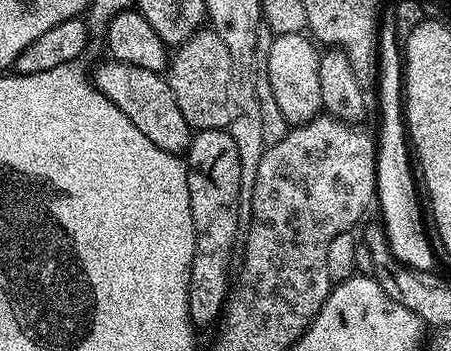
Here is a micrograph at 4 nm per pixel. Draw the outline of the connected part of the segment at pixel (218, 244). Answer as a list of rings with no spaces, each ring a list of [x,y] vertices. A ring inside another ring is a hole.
[[[217,128],[198,132],[190,141],[184,153],[184,163],[188,174],[188,190],[192,206],[192,226],[194,227],[194,257],[188,282],[188,314],[195,329],[202,330],[209,324],[217,325],[223,315],[227,299],[232,291],[230,259],[234,256],[234,243],[240,240],[238,222],[238,195],[240,194],[240,150],[232,142],[229,131]]]

